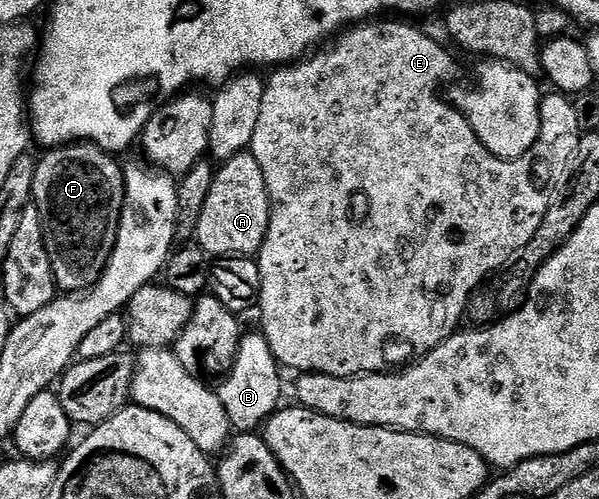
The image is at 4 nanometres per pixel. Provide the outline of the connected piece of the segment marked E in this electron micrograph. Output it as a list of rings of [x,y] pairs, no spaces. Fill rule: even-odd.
[[[369,21],[347,28],[315,53],[275,68],[264,85],[262,113],[258,117],[258,126],[254,128],[254,141],[250,148],[254,161],[258,161],[258,166],[262,168],[262,177],[266,177],[266,189],[272,206],[266,241],[258,252],[258,312],[260,323],[264,326],[261,327],[262,334],[277,364],[284,369],[289,367],[295,373],[334,377],[380,373],[387,368],[384,367],[387,363],[396,363],[399,359],[411,360],[417,353],[432,351],[455,335],[465,318],[467,299],[472,291],[489,278],[491,271],[499,267],[501,270],[514,257],[514,253],[521,251],[530,237],[534,237],[538,225],[542,225],[553,186],[581,137],[573,100],[559,93],[545,94],[540,105],[540,136],[531,151],[520,159],[494,157],[484,148],[482,141],[478,141],[470,121],[466,121],[466,117],[447,98],[440,99],[440,83],[451,84],[451,79],[456,75],[456,59],[448,52],[449,48],[438,41],[430,41],[423,29],[408,24],[411,22],[380,22],[384,21]]]

